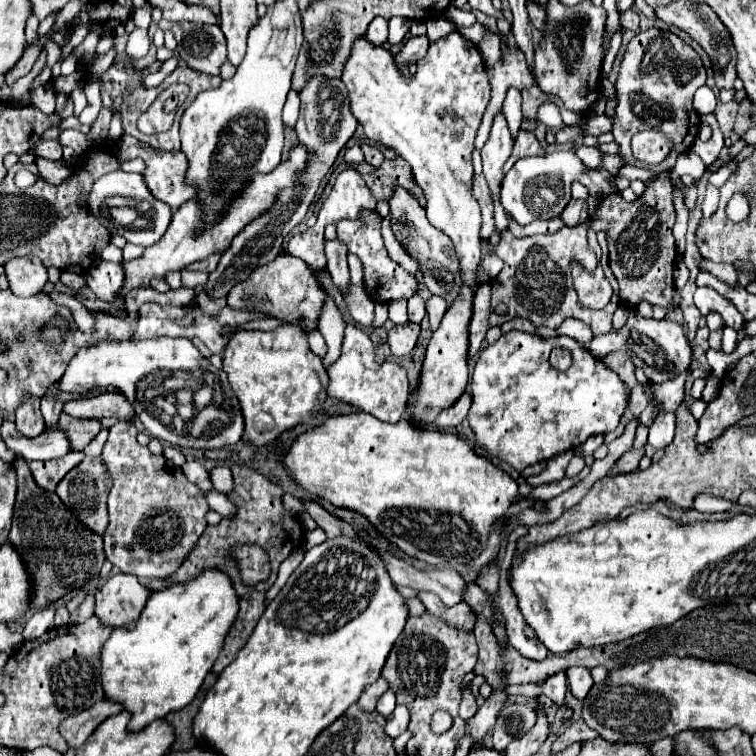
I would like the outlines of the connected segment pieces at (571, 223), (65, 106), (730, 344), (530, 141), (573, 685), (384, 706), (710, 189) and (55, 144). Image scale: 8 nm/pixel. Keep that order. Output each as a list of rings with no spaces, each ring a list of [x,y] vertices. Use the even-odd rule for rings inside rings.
[[[572,199],[564,213],[562,213],[562,221],[568,225],[568,227],[576,227],[576,225],[582,225],[586,223],[590,217],[588,217],[588,203],[586,201],[576,201]]]
[[[64,93],[58,94],[56,98],[55,112],[60,118],[65,119],[66,117],[73,116],[73,111],[74,107],[70,96]]]
[[[724,327],[724,339],[722,339],[722,351],[732,353],[736,349],[736,329],[732,327]]]
[[[520,131],[518,139],[516,139],[516,143],[514,143],[514,151],[512,151],[510,159],[508,159],[506,165],[504,165],[504,171],[510,171],[510,169],[514,167],[514,163],[516,163],[518,159],[522,159],[522,157],[532,157],[532,155],[542,155],[542,153],[544,153],[544,149],[540,147],[540,143],[538,143],[538,139],[534,137],[534,133],[530,133],[530,131]]]
[[[572,667],[566,671],[568,675],[568,685],[570,685],[570,693],[576,697],[576,699],[584,699],[586,693],[590,691],[594,679],[590,675],[590,669],[586,667]]]
[[[388,689],[388,691],[380,697],[376,711],[378,711],[380,715],[388,717],[388,715],[394,711],[394,707],[396,707],[396,695],[394,695],[394,691],[392,691],[392,689]]]
[[[708,183],[706,193],[704,193],[704,201],[702,201],[702,213],[704,213],[704,217],[706,219],[712,217],[714,211],[716,211],[716,207],[718,207],[718,189]]]
[[[40,139],[38,145],[34,145],[32,151],[34,151],[38,157],[44,157],[44,159],[52,159],[52,161],[60,161],[60,159],[62,159],[62,145],[60,145],[60,141]]]

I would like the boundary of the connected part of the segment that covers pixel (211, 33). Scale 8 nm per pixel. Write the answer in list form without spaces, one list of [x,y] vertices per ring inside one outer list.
[[[176,23],[172,33],[178,41],[178,57],[186,61],[186,65],[194,71],[202,71],[208,75],[218,75],[220,65],[226,61],[226,39],[218,25],[204,25],[204,23]]]

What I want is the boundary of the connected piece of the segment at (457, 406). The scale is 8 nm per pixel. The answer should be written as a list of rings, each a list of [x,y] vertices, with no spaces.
[[[464,393],[452,407],[448,407],[448,409],[444,409],[438,417],[436,417],[436,421],[434,421],[434,427],[438,429],[438,431],[444,431],[446,427],[458,427],[464,419],[466,419],[466,415],[468,415],[468,409],[470,409],[470,395],[468,393]]]

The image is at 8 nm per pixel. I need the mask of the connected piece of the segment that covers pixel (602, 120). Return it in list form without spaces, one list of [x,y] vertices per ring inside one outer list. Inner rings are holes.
[[[592,113],[592,115],[586,119],[586,133],[588,133],[588,135],[598,137],[598,135],[602,135],[602,133],[608,133],[610,129],[612,129],[612,121],[610,121],[608,117],[604,117],[604,115]]]

